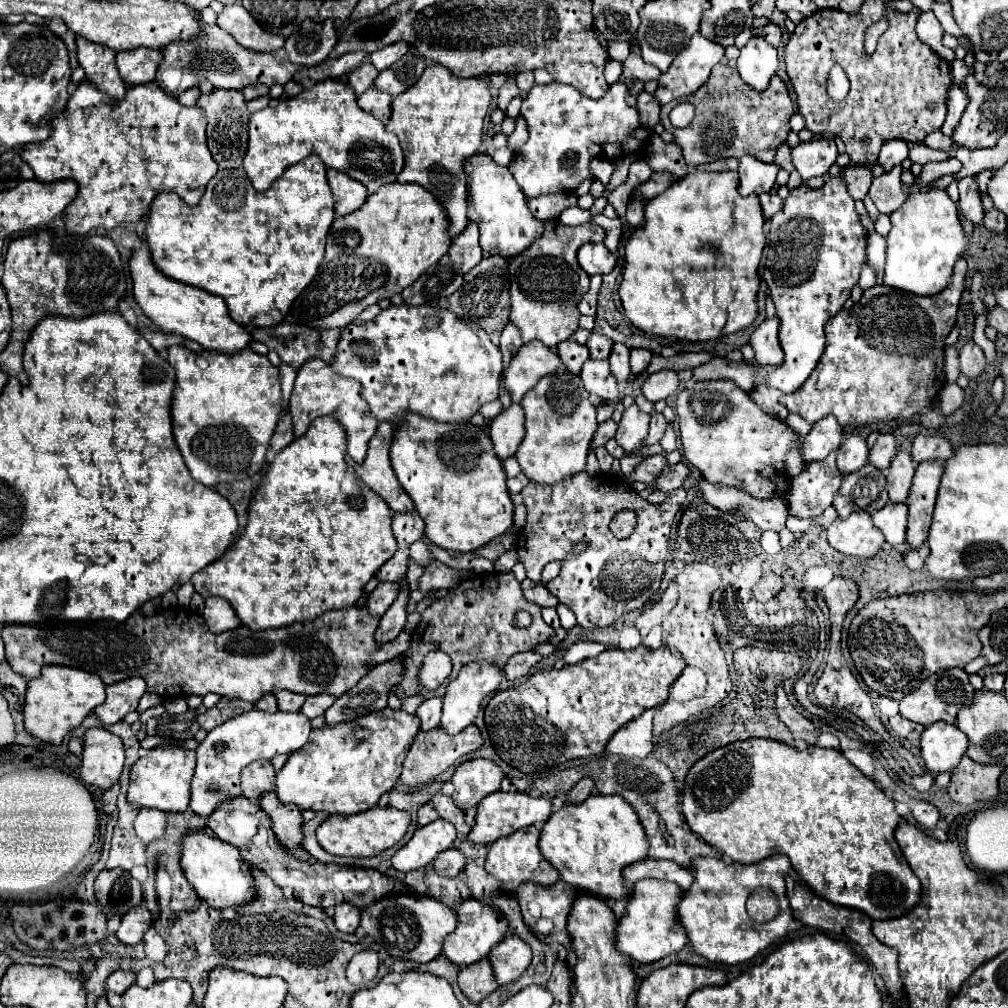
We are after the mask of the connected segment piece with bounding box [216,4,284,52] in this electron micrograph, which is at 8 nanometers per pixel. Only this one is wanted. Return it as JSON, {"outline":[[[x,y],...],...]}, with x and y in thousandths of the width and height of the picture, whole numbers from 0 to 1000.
{"outline":[[[240,4],[222,6],[222,10],[216,14],[214,24],[222,28],[226,34],[234,38],[236,44],[242,48],[250,48],[252,52],[270,52],[282,46],[282,36],[266,34]]]}

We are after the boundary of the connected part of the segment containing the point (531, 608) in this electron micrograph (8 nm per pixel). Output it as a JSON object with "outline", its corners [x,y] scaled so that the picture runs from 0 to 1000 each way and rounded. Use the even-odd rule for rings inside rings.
{"outline":[[[488,567],[488,569],[478,569],[478,571],[468,571],[464,573],[462,577],[458,577],[456,581],[448,583],[440,593],[435,593],[431,595],[421,607],[419,607],[419,617],[415,619],[415,623],[409,627],[409,639],[407,639],[407,645],[399,651],[401,655],[401,661],[403,661],[403,667],[399,671],[399,677],[395,681],[389,683],[389,687],[393,687],[397,690],[397,694],[401,694],[403,690],[409,690],[409,688],[419,688],[421,692],[423,687],[429,687],[429,685],[423,685],[419,683],[419,679],[415,679],[415,667],[419,663],[419,655],[425,647],[429,645],[438,645],[442,647],[446,653],[448,653],[448,659],[450,659],[450,665],[446,669],[446,675],[450,675],[456,667],[456,663],[464,657],[472,657],[472,655],[484,655],[488,659],[492,659],[494,663],[498,663],[506,651],[514,649],[514,647],[522,647],[522,645],[530,645],[534,639],[540,639],[544,637],[546,633],[550,631],[550,625],[538,615],[536,611],[536,601],[532,599],[526,599],[522,597],[520,589],[518,589],[518,583],[516,583],[516,577],[510,573],[508,567]],[[514,605],[522,605],[528,609],[528,619],[524,623],[516,623],[512,621],[510,617],[510,611]]]}

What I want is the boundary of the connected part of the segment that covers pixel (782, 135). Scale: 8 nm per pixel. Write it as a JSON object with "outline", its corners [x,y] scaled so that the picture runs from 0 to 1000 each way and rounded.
{"outline":[[[710,63],[710,67],[706,67],[702,81],[694,85],[687,95],[679,97],[690,107],[690,115],[685,121],[685,125],[669,127],[665,123],[663,113],[673,101],[665,101],[657,105],[655,121],[663,131],[669,133],[669,141],[677,147],[679,159],[685,165],[694,165],[714,157],[734,157],[738,153],[744,153],[764,163],[768,161],[772,143],[780,141],[780,135],[784,131],[782,119],[788,113],[788,101],[784,99],[784,93],[776,77],[766,75],[762,87],[754,91],[738,83],[734,77],[728,79],[724,69],[726,67],[720,63]]]}

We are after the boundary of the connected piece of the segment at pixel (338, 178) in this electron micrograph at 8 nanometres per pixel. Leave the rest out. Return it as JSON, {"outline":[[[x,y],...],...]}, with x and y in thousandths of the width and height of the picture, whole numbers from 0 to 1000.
{"outline":[[[325,167],[325,181],[327,181],[329,192],[331,192],[331,208],[335,214],[349,212],[365,196],[361,183],[357,183],[355,179],[349,179],[347,175],[343,175],[331,167]]]}

